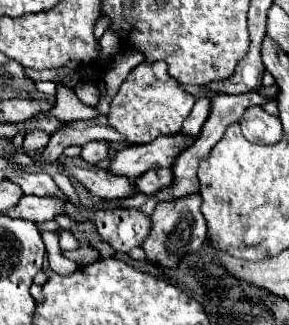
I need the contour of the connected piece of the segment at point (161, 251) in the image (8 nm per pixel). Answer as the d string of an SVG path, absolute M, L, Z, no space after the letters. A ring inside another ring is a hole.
M193 193L193 195L185 195L179 197L175 201L163 201L155 207L153 215L151 215L151 233L143 243L143 249L147 253L147 259L155 265L161 267L177 267L179 259L191 251L199 251L207 239L207 225L205 219L199 211L201 207L201 195Z

